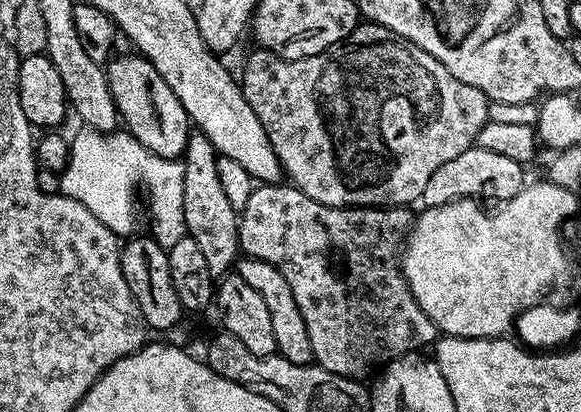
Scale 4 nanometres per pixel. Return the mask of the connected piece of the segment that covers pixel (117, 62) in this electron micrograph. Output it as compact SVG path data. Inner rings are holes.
M139 53L131 54L117 54L106 64L110 93L116 102L123 126L143 147L150 149L150 153L163 159L180 159L190 134L186 109L182 109L182 101L174 97L174 89L162 81L151 61Z

